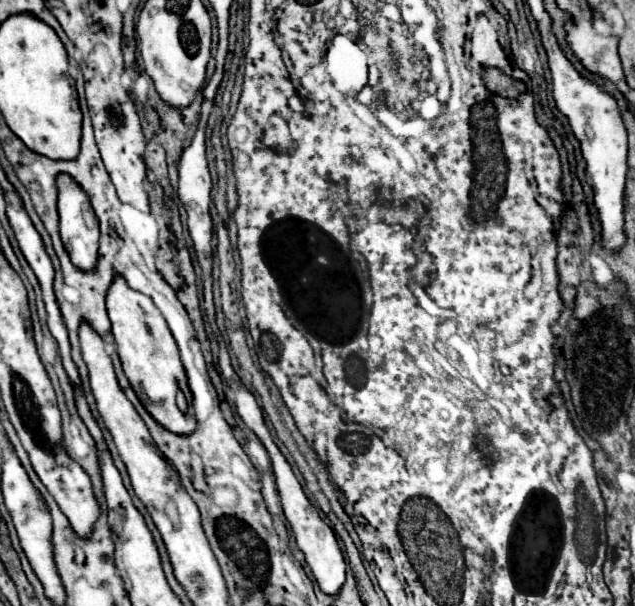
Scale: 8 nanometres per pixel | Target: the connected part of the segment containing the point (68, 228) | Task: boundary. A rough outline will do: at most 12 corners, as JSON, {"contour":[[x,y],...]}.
{"contour":[[57,177],[61,241],[81,271],[99,257],[99,221],[83,189]]}

